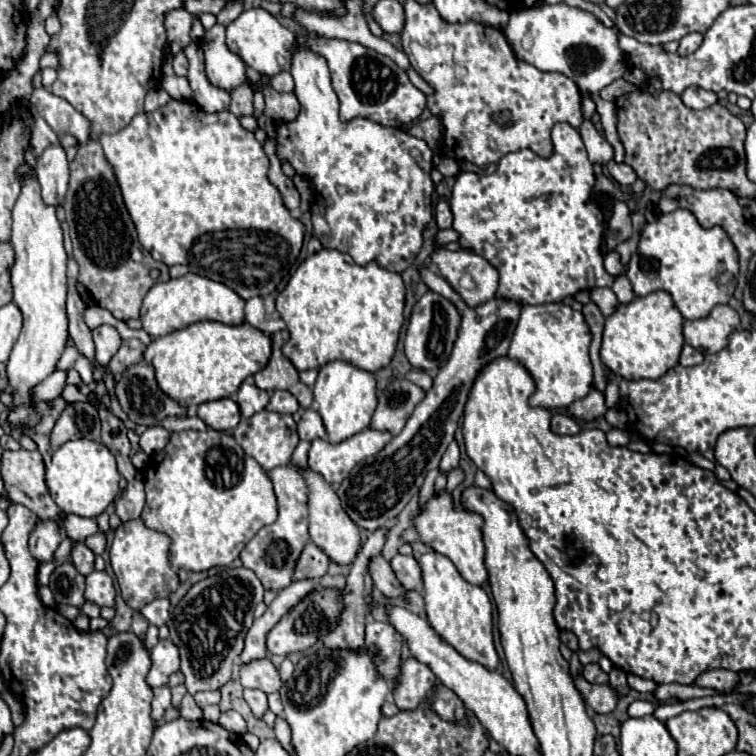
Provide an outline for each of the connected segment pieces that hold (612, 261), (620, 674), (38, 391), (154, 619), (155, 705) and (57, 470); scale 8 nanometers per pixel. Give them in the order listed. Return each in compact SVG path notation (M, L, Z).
M612 250L612 252L608 252L608 254L606 254L606 258L604 258L604 268L606 268L606 272L608 272L608 274L612 274L612 276L618 276L618 274L622 272L620 254L618 254L616 250Z
M612 668L612 672L610 672L610 686L614 686L614 688L618 688L620 690L620 694L626 694L630 688L628 688L628 682L626 682L626 672L624 670L620 670L620 668Z
M56 370L54 374L50 374L40 386L34 388L34 400L42 402L42 400L52 400L61 395L66 385L67 376L66 370Z
M158 598L154 602L150 602L148 606L144 606L140 610L140 614L154 626L162 626L168 620L168 612L170 612L170 602L166 598Z
M154 688L154 700L152 700L152 718L160 720L164 710L170 706L170 688Z
M86 438L66 442L52 454L52 462L46 468L46 486L50 496L60 506L64 514L78 514L86 518L96 518L102 514L118 494L120 474L116 460L102 442L92 442Z

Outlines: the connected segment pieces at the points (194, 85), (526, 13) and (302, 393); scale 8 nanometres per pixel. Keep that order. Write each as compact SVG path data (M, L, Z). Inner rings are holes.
M190 44L188 48L184 48L184 54L190 62L188 66L188 82L190 88L194 92L194 102L206 110L206 112L222 112L228 110L228 102L230 102L230 92L220 90L216 86L212 86L204 74L204 56L202 50L196 44Z
M558 2L558 4L546 4L542 8L512 12L504 34L520 60L536 66L542 72L566 74L570 80L574 80L578 84L578 88L584 94L590 94L590 98L596 104L596 111L600 115L604 136L616 150L614 160L624 162L624 148L622 148L622 142L618 140L618 134L616 134L616 105L613 105L615 104L613 102L604 101L600 97L602 88L606 88L614 80L622 78L622 74L626 72L624 54L618 48L620 30L616 26L606 28L592 12L572 8L564 2ZM526 34L530 34L530 38L532 38L530 48L524 48L524 44L522 44Z
M280 332L272 334L272 356L268 360L268 364L254 374L256 386L262 390L288 390L290 394L294 394L300 402L302 408L308 408L312 402L312 388L308 388L306 384L302 384L298 380L298 370L294 368L294 364L282 354L282 344L284 338Z

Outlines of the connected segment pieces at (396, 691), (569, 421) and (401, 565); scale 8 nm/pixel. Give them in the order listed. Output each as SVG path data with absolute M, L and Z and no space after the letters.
M408 658L406 662L402 662L400 674L392 688L396 706L400 710L418 708L418 704L430 694L430 690L436 682L438 682L438 678L426 664L418 662L416 658Z
M558 412L558 414L552 416L552 430L556 434L578 434L580 432L580 424L572 416Z
M396 554L390 562L396 578L402 582L402 586L406 590L414 590L418 584L422 584L422 574L420 574L420 566L414 560L414 556L402 556Z

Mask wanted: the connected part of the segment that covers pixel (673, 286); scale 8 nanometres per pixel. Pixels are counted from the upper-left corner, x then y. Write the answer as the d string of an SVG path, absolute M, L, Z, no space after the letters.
M678 208L674 212L660 214L656 222L644 224L638 240L638 250L636 254L632 254L628 262L626 276L632 282L636 296L646 296L656 290L666 290L672 294L676 308L682 312L686 320L698 320L698 318L706 318L716 304L728 304L728 300L732 298L738 278L738 252L722 226L702 228L690 210Z

